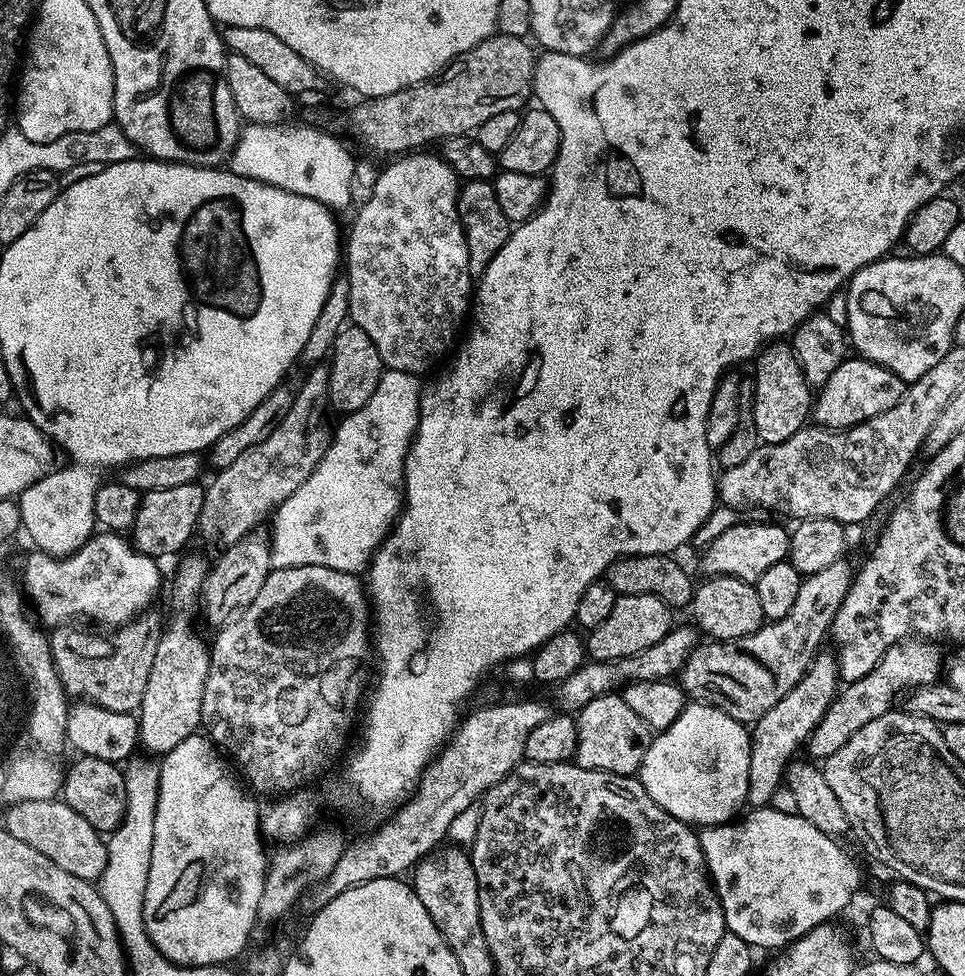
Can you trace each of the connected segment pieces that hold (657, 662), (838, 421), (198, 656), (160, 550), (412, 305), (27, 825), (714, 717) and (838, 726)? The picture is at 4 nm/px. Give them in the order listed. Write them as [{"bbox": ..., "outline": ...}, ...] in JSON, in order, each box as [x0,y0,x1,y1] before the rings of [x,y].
[{"bbox":[555,626,698,714],"outline":[[[673,626],[666,634],[666,638],[654,642],[654,646],[646,646],[646,650],[638,650],[638,654],[630,654],[626,658],[617,660],[597,660],[585,663],[583,668],[579,668],[577,672],[566,677],[555,689],[556,700],[564,707],[561,709],[565,713],[576,714],[587,704],[594,702],[594,698],[619,693],[628,684],[638,682],[648,684],[651,680],[666,680],[675,677],[683,668],[688,655],[698,646],[696,636],[698,637],[698,632],[695,627]]]},{"bbox":[814,358,906,430],"outline":[[[846,358],[826,378],[824,384],[819,385],[814,396],[814,420],[819,427],[843,430],[853,428],[855,424],[866,422],[894,406],[898,398],[902,398],[906,387],[906,381],[898,378],[890,370],[883,368],[881,364],[874,364],[871,360],[863,358]]]},{"bbox":[138,556,212,752],"outline":[[[192,556],[181,562],[176,581],[172,584],[172,600],[180,613],[169,624],[167,621],[160,633],[158,654],[154,654],[154,666],[150,666],[150,678],[146,678],[146,694],[142,694],[138,709],[139,747],[148,752],[170,752],[186,738],[197,735],[202,728],[202,694],[206,690],[212,654],[206,640],[204,644],[203,638],[196,633],[188,611],[201,603],[209,567],[207,559],[204,561],[200,556]]]},{"bbox":[130,482,204,558],"outline":[[[197,482],[186,486],[174,486],[167,490],[150,490],[140,497],[138,514],[130,530],[130,539],[136,549],[153,558],[172,556],[188,544],[188,539],[198,532],[202,502],[204,501],[203,483]]]},{"bbox":[346,150,474,374],"outline":[[[413,150],[407,154],[399,155],[393,162],[388,164],[380,172],[380,177],[372,184],[372,193],[368,196],[368,201],[360,208],[360,213],[352,220],[352,229],[346,232],[346,264],[348,269],[346,275],[350,282],[350,310],[348,315],[351,323],[355,327],[366,330],[370,334],[370,340],[378,350],[382,358],[385,369],[393,368],[403,372],[414,372],[424,374],[424,371],[435,362],[439,356],[444,356],[448,352],[448,347],[452,343],[457,343],[456,335],[461,332],[466,324],[466,317],[470,312],[470,305],[474,300],[474,277],[470,274],[468,265],[468,247],[466,238],[462,230],[462,222],[458,214],[458,198],[462,181],[457,176],[455,170],[450,167],[443,158],[443,155],[432,153],[432,150]]]},{"bbox":[2,799,108,881],"outline":[[[63,799],[18,802],[7,811],[2,826],[10,830],[14,838],[26,842],[26,846],[34,846],[38,854],[46,854],[46,858],[62,866],[62,870],[70,870],[70,874],[83,880],[99,881],[108,862],[107,843],[102,839],[101,833],[96,832],[94,826],[90,826],[90,822],[86,822],[86,818],[65,804]]]},{"bbox":[638,703,750,826],"outline":[[[689,703],[678,714],[676,721],[652,737],[652,745],[646,750],[646,758],[640,764],[638,779],[640,785],[674,818],[683,824],[693,826],[711,826],[726,824],[740,807],[745,807],[748,799],[748,779],[750,778],[750,732],[730,714],[718,710],[709,704]]]},{"bbox":[806,638,946,762],"outline":[[[928,638],[899,640],[886,650],[886,654],[882,654],[878,666],[874,666],[866,678],[844,684],[808,738],[806,752],[813,756],[809,757],[816,762],[828,760],[830,754],[838,754],[838,750],[842,750],[842,746],[846,746],[846,742],[850,742],[850,738],[866,726],[866,722],[874,722],[874,718],[882,718],[882,714],[893,711],[895,704],[892,703],[899,698],[900,692],[902,696],[913,688],[937,683],[945,671],[946,659],[943,650],[936,644],[939,643]]]}]

